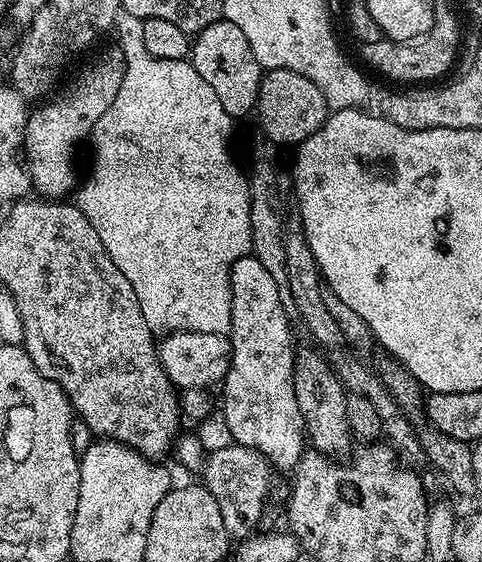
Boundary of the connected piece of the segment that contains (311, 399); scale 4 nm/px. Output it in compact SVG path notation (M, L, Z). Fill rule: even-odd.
M317 348L296 349L294 359L294 395L298 399L298 411L304 416L307 440L313 450L321 454L340 453L352 445L352 425L348 422L349 394L335 368L328 366L323 352Z

